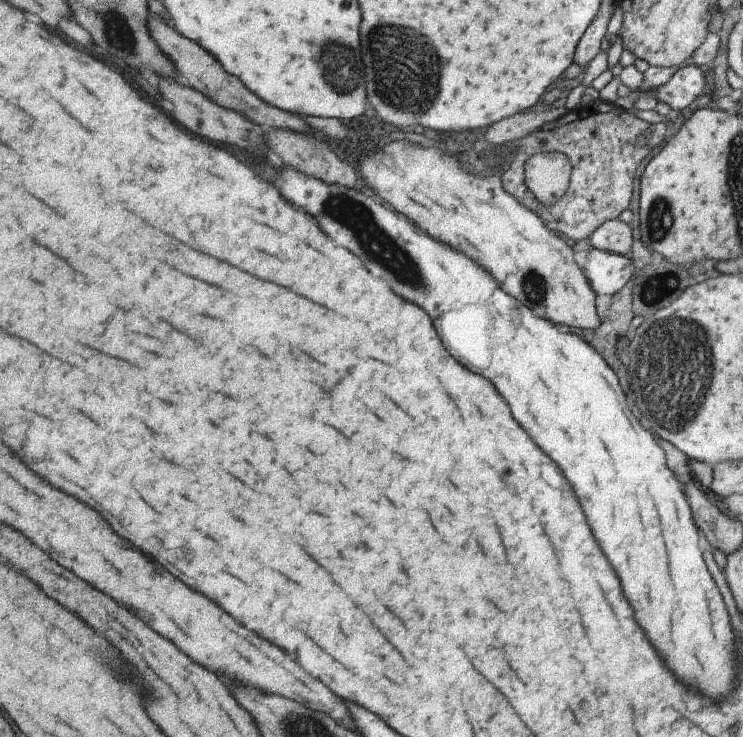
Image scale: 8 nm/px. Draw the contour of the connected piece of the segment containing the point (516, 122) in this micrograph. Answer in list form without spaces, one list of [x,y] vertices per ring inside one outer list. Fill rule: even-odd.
[[[552,108],[544,112],[528,111],[525,114],[515,114],[505,118],[496,124],[489,126],[484,134],[485,139],[491,144],[508,145],[513,141],[518,141],[524,137],[537,132],[544,125],[555,122],[567,114],[567,108]]]

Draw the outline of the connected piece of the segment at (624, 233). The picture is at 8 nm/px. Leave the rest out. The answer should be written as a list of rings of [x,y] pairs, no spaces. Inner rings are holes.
[[[618,219],[607,221],[589,238],[594,249],[629,256],[633,245],[632,228]]]

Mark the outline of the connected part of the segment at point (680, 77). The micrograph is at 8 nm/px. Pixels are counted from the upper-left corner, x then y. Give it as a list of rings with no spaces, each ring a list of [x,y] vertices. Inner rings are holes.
[[[682,66],[664,86],[658,88],[658,101],[668,104],[675,114],[682,112],[707,90],[709,85],[705,69],[698,66]]]

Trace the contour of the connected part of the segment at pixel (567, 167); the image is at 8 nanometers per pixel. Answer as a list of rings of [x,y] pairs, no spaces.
[[[540,153],[524,162],[524,181],[542,206],[558,204],[570,183],[572,164],[563,154]]]

